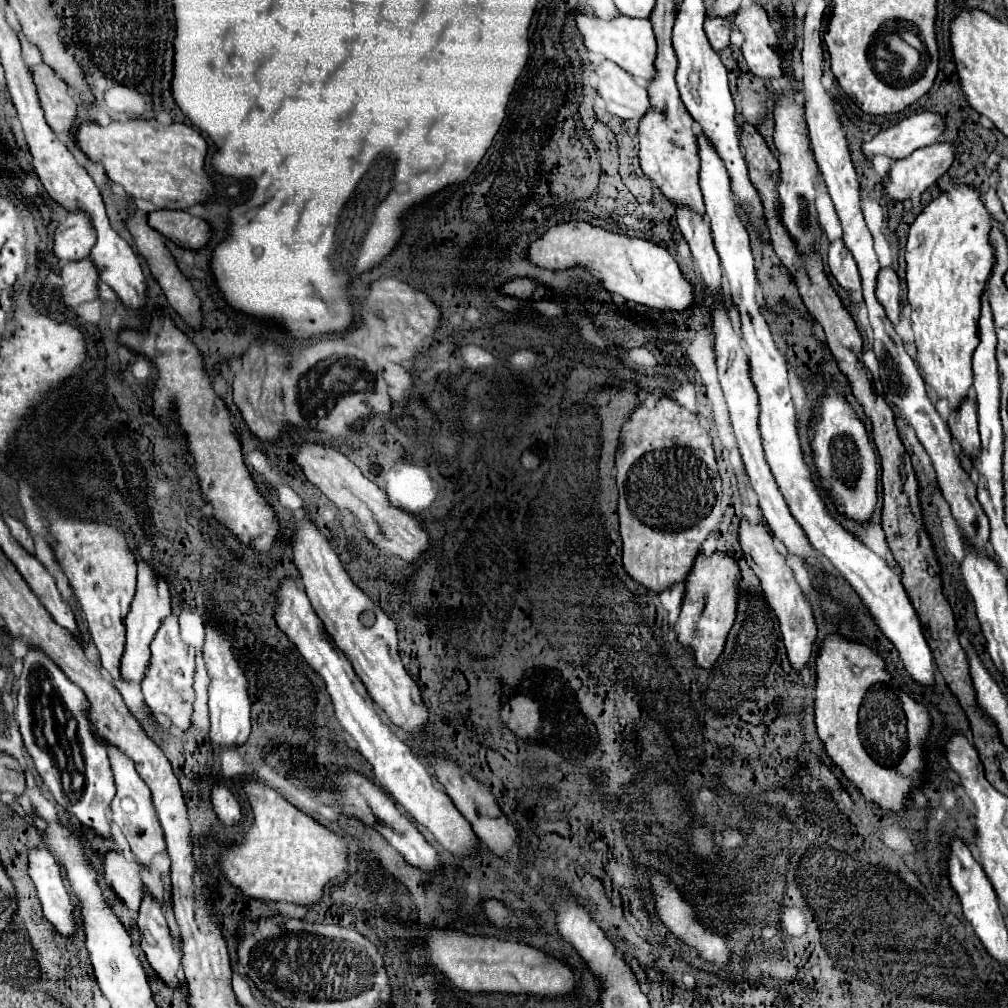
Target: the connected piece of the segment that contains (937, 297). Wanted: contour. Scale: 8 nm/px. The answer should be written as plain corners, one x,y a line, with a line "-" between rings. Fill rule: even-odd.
956,184
948,192
940,192
914,220
906,244
906,284
908,302
912,306
912,330
914,344
918,350
918,362
926,374
926,382
934,388
938,398
948,398
950,406
956,408
958,402
968,394
972,386
970,358
978,346
978,318
982,306
982,294
986,282
996,264
994,246
990,244
992,216
984,208
980,190
976,186

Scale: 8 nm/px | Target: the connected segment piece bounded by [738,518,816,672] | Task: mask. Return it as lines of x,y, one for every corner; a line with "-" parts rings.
742,518
740,528
738,528
738,538
740,538
740,546
742,546
742,552
744,552
748,566
760,578
764,596
766,596
768,604
772,606
772,610
776,612
788,658
790,658
794,670
800,672
806,668
806,662
810,660
810,654
812,654
812,644
816,640
816,622
812,616
812,608
810,608
804,592
796,584
794,572
786,566
784,554
776,548
774,538
770,536
770,532
764,524
754,524
754,522

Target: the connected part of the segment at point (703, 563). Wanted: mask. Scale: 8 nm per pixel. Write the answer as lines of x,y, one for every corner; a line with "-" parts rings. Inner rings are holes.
702,552
698,554
694,568
686,578
686,596
682,612
674,624
674,632
678,642
694,652
694,660
702,668
710,668
716,658
724,650
726,636
736,618
736,600
738,600
738,576
740,570
734,558
724,554
712,554
706,558

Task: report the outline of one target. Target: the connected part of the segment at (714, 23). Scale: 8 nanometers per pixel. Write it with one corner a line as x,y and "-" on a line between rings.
706,18
704,32
710,40
710,46
720,52
730,44
730,20
728,18

